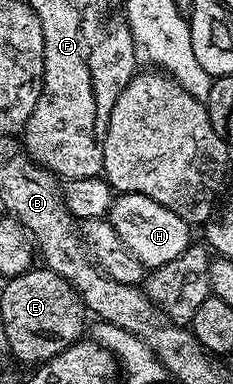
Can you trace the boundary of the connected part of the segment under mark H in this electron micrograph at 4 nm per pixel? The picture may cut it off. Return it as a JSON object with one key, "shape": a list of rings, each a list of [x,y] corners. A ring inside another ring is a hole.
{"shape":[[[118,194],[113,204],[110,205],[108,221],[116,230],[116,236],[124,240],[124,246],[136,260],[140,260],[142,266],[153,268],[168,264],[168,260],[176,260],[192,245],[190,238],[191,223],[180,220],[176,212],[164,208],[164,204],[156,204],[148,196],[139,194]]]}

